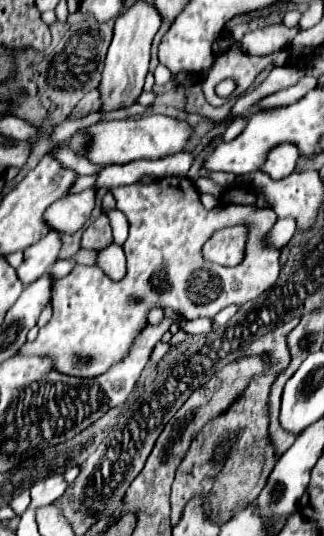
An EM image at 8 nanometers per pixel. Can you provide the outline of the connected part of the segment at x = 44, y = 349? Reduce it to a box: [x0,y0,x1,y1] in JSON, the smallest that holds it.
[22,176,280,378]

